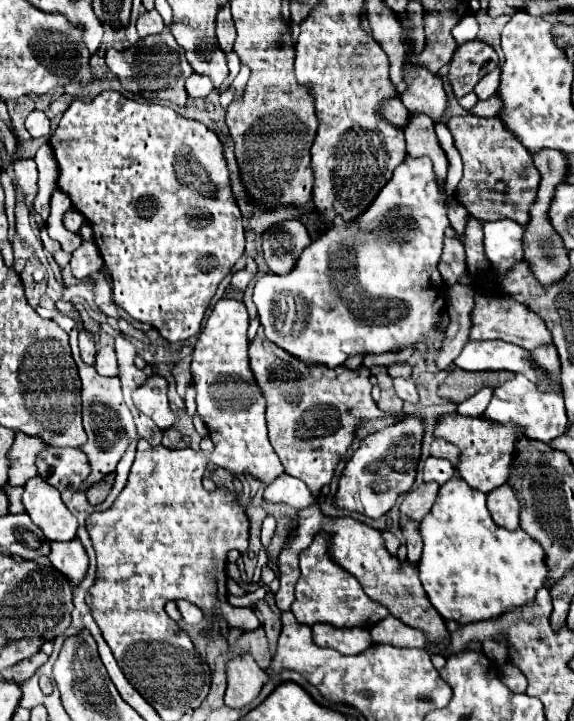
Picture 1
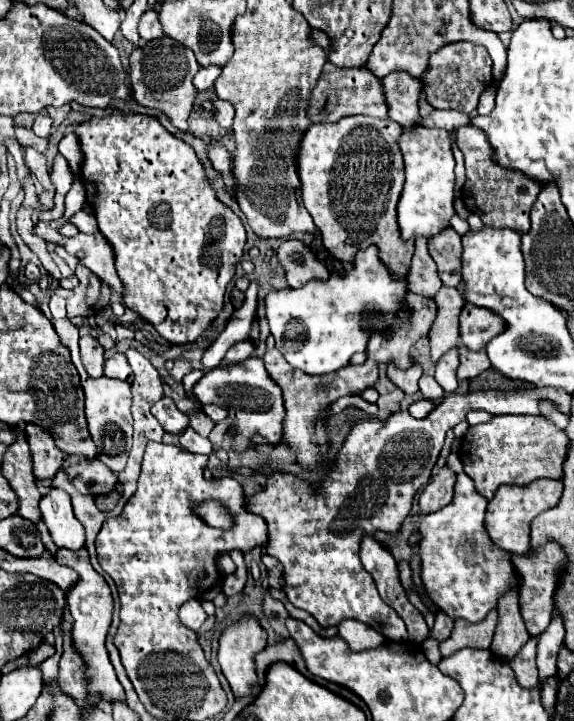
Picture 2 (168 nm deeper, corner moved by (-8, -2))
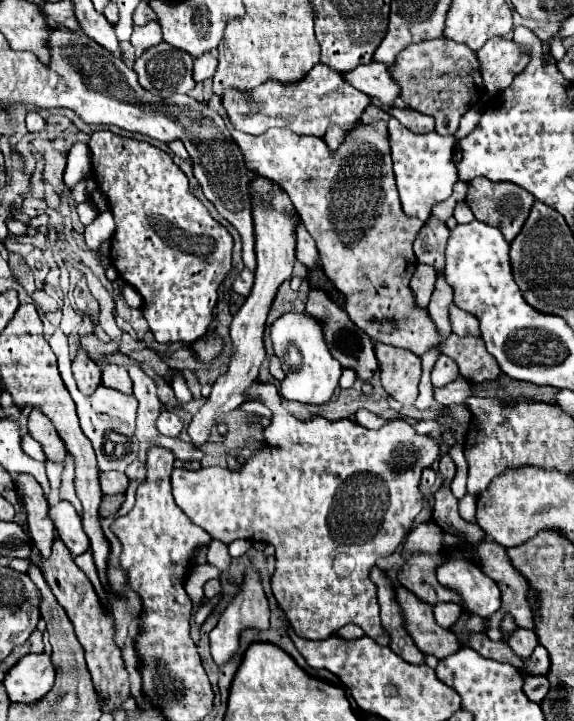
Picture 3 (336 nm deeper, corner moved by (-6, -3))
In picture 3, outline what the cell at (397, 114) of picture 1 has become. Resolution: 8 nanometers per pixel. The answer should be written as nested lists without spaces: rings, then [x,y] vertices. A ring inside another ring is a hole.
[[[318,62],[310,74],[302,82],[294,86],[282,86],[282,82],[264,82],[258,86],[258,100],[256,96],[242,94],[238,90],[226,90],[222,94],[222,106],[228,114],[232,126],[240,132],[258,136],[264,134],[268,128],[288,128],[294,134],[308,134],[308,136],[324,136],[330,124],[346,126],[360,120],[364,108],[370,104],[370,98],[360,90],[352,88],[348,82],[342,80],[342,74]]]

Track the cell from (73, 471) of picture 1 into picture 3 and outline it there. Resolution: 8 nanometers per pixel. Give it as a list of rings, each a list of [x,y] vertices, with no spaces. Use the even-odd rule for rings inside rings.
[[[100,472],[100,484],[104,494],[124,494],[130,480],[124,472]]]

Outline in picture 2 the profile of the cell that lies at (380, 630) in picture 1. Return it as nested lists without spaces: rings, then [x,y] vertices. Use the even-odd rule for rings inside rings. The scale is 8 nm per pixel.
[[[438,613],[438,615],[436,615],[436,621],[434,621],[434,627],[432,627],[430,633],[432,633],[432,637],[434,637],[438,643],[442,643],[444,639],[450,637],[452,627],[454,627],[454,621],[452,621],[446,613]]]

